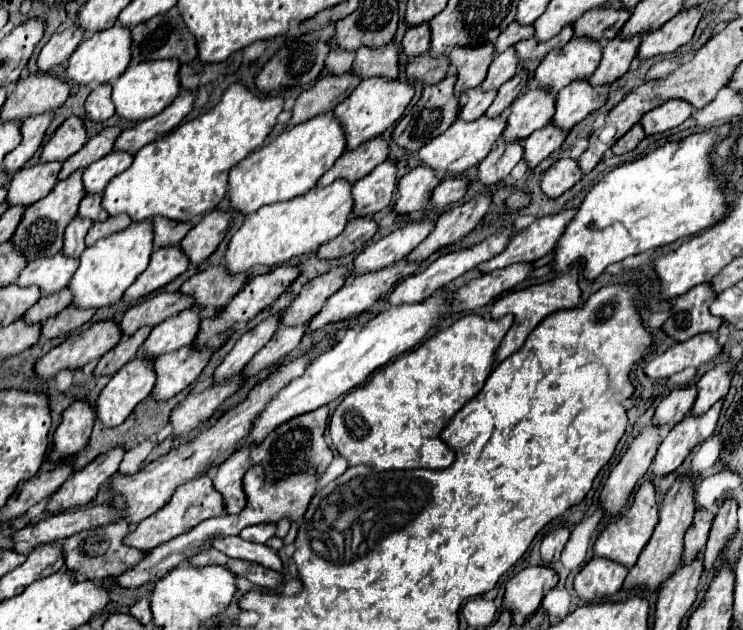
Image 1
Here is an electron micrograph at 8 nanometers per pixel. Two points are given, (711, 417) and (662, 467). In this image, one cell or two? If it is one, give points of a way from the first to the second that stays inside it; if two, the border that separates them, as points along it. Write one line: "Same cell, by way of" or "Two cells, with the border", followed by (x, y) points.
Same cell, by way of (693, 425), (669, 457)

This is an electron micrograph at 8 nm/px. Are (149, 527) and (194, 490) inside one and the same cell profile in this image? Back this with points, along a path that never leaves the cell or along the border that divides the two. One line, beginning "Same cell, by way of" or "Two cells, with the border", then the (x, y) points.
Same cell, by way of (176, 517)

